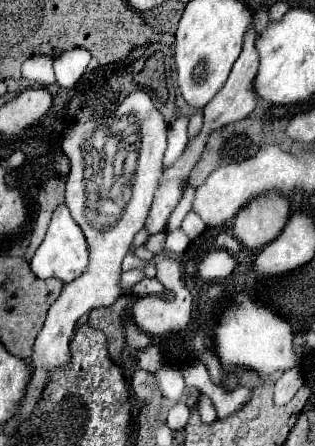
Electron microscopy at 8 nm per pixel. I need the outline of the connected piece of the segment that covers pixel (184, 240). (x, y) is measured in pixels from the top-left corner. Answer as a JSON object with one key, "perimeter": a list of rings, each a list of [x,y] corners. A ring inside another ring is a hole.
{"perimeter":[[[177,227],[177,229],[169,229],[169,231],[167,231],[167,239],[165,239],[163,251],[181,253],[181,251],[187,249],[187,245],[189,245],[189,237],[183,233],[181,227]]]}

